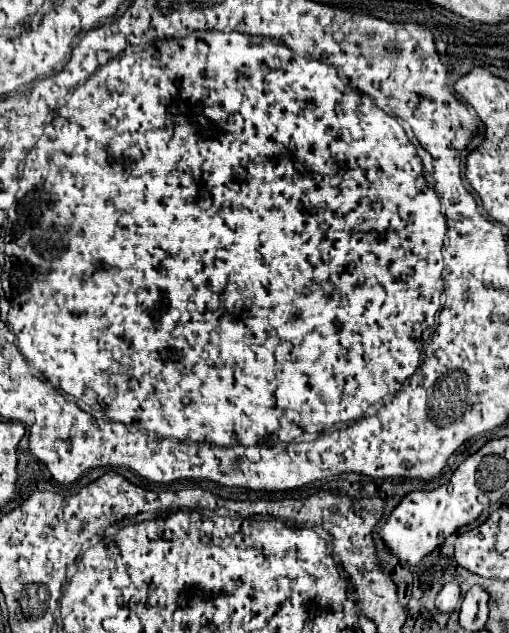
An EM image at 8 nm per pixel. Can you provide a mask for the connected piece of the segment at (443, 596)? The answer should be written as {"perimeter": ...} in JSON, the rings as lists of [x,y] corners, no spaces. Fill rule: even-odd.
{"perimeter":[[[450,580],[442,586],[436,598],[436,608],[440,612],[454,612],[460,602],[460,584],[456,580]]]}

